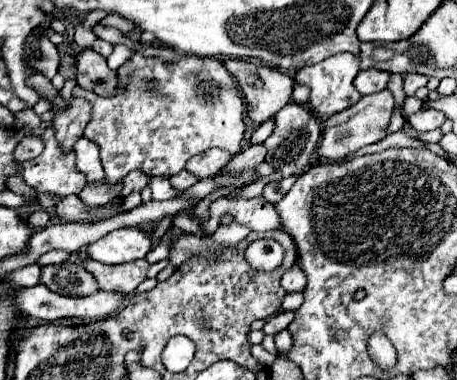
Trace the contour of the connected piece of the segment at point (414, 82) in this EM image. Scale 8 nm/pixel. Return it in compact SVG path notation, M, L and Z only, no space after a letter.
M407 73L407 75L405 75L405 85L403 85L405 95L413 95L413 93L417 91L417 87L425 87L427 81L429 81L427 75L421 75L421 73Z

